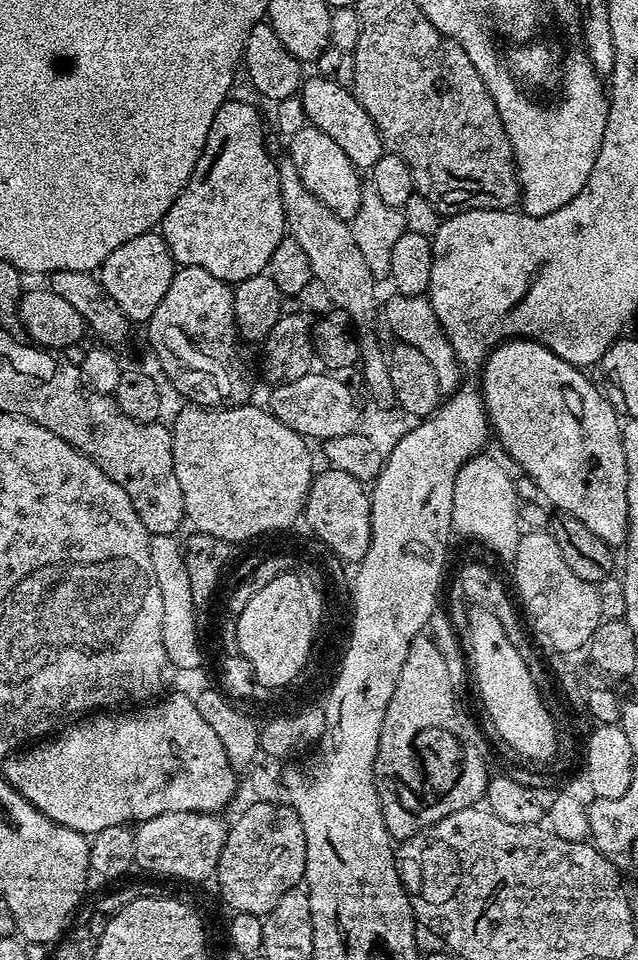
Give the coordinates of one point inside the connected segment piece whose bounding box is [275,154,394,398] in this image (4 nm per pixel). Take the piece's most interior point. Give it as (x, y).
(337, 264)

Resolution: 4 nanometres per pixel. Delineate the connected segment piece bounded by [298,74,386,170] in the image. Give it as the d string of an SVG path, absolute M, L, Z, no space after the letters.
M318 74L305 79L300 85L298 93L302 106L306 110L306 118L311 127L322 130L322 134L330 134L334 142L350 162L360 170L371 170L386 154L386 149L370 114L362 110L358 98L352 93L351 88L338 86L338 82L330 82L330 78L322 78Z

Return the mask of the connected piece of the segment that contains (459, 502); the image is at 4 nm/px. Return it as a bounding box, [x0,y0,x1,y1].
[452,454,522,562]

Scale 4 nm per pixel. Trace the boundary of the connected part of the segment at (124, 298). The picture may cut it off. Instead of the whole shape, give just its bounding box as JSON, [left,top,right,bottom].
[98,230,174,322]

